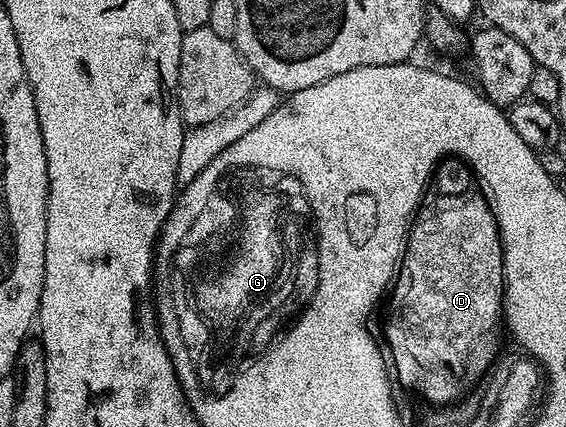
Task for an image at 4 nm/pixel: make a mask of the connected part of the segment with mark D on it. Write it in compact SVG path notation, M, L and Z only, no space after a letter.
M441 173L437 177L433 193L425 201L429 209L421 213L425 221L417 225L417 233L407 234L405 252L387 297L389 314L385 317L383 345L391 358L392 372L405 385L413 385L425 397L433 397L433 401L457 397L489 365L489 357L495 352L497 316L503 312L505 300L505 269L497 220L481 193L485 193L484 183L477 189L473 177L465 177L465 173Z

